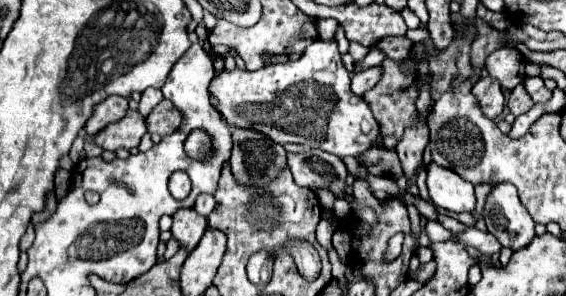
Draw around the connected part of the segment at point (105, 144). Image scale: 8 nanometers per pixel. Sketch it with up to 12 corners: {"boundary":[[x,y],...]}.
{"boundary":[[145,116],[127,118],[93,136],[97,146],[115,152],[135,148],[147,134]]}

